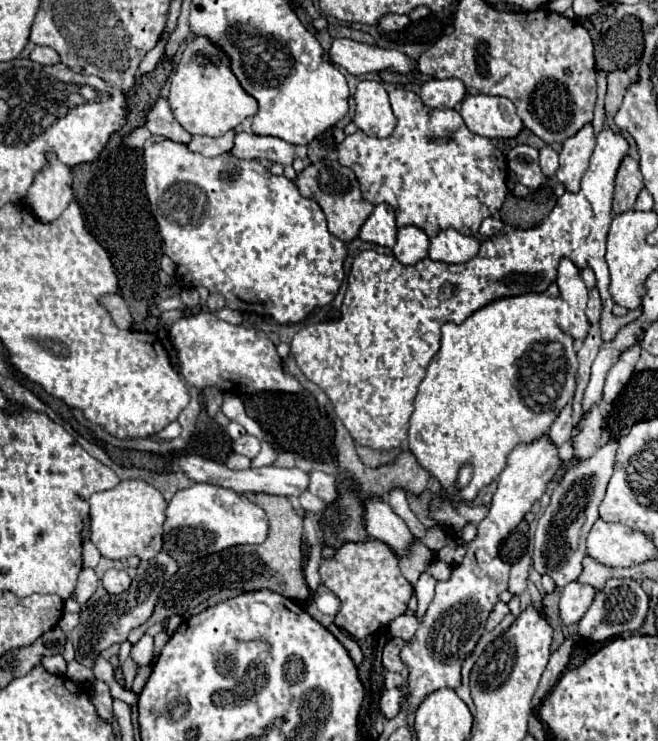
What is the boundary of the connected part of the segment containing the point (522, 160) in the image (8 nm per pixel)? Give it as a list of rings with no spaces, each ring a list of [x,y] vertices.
[[[518,144],[508,152],[508,166],[516,172],[518,182],[530,190],[536,190],[544,182],[544,174],[538,166],[538,150],[526,144]]]

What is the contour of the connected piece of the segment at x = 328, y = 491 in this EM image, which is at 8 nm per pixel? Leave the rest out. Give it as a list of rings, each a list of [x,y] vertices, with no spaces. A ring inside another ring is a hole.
[[[312,470],[308,472],[310,476],[310,484],[308,484],[308,492],[322,498],[324,502],[332,502],[332,498],[336,498],[336,480],[334,476],[326,474],[326,472],[318,472]]]

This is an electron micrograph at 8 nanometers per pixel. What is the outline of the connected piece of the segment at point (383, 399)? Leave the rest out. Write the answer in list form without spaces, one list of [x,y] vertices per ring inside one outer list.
[[[606,126],[598,134],[590,166],[580,180],[578,192],[566,190],[558,200],[558,204],[554,206],[554,210],[550,212],[550,216],[544,220],[544,224],[528,230],[516,228],[508,234],[484,240],[478,256],[464,264],[446,264],[424,258],[414,266],[402,266],[392,254],[378,254],[376,250],[364,250],[354,258],[348,274],[348,290],[342,302],[342,318],[302,328],[290,344],[290,352],[294,354],[298,368],[304,372],[304,376],[312,380],[330,398],[330,402],[336,408],[336,414],[340,416],[346,430],[352,434],[356,442],[372,446],[374,450],[390,450],[400,446],[406,440],[408,418],[412,414],[412,402],[416,390],[424,380],[426,368],[438,350],[442,324],[444,322],[462,324],[470,314],[500,298],[522,296],[530,292],[538,294],[546,292],[548,286],[556,282],[556,270],[560,264],[558,260],[562,258],[572,260],[578,270],[584,268],[594,270],[603,306],[600,318],[602,338],[612,338],[612,334],[616,334],[616,326],[632,318],[632,312],[628,312],[624,318],[616,318],[612,313],[614,301],[609,293],[610,274],[604,260],[606,234],[612,222],[614,178],[622,158],[628,154],[628,148],[630,148],[628,140],[622,136],[622,132],[614,132],[612,128]]]

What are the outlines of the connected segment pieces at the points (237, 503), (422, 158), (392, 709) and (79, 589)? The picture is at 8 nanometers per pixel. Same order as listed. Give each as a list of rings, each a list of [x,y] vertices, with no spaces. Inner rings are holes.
[[[194,484],[186,490],[178,490],[166,508],[164,552],[170,554],[178,564],[222,552],[238,544],[260,544],[266,540],[266,536],[268,518],[264,510],[222,486]]]
[[[392,90],[390,92],[392,110],[398,118],[394,132],[388,138],[370,138],[364,132],[356,130],[354,134],[346,136],[344,142],[338,146],[338,162],[354,170],[364,200],[372,204],[386,202],[396,212],[396,224],[404,226],[418,226],[430,238],[434,238],[440,230],[456,228],[460,234],[474,236],[484,218],[496,214],[506,198],[506,158],[504,154],[484,136],[470,132],[460,116],[458,110],[434,110],[422,104],[420,96],[406,90]]]
[[[404,688],[386,690],[386,692],[382,694],[382,700],[380,700],[380,708],[382,708],[384,716],[388,716],[388,718],[396,716],[396,712],[400,710],[400,706],[404,704],[404,694],[406,694],[406,690],[404,690]]]
[[[82,568],[80,578],[78,578],[78,586],[74,590],[74,600],[84,604],[94,594],[96,588],[98,588],[98,578],[96,578],[94,570],[92,568]]]

